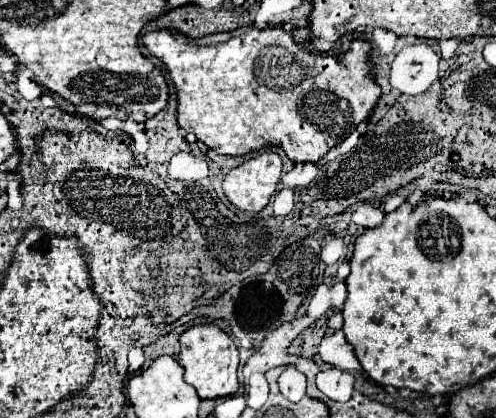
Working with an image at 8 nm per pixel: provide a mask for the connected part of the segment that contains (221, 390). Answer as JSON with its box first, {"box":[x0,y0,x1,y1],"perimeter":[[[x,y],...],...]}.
{"box":[179,323,239,399],"perimeter":[[[207,323],[207,325],[193,325],[185,329],[179,337],[181,343],[181,353],[179,353],[179,363],[185,369],[185,381],[195,387],[201,399],[217,399],[217,397],[227,397],[235,395],[239,389],[237,381],[237,367],[239,367],[239,351],[227,333],[223,333],[217,325]]]}

